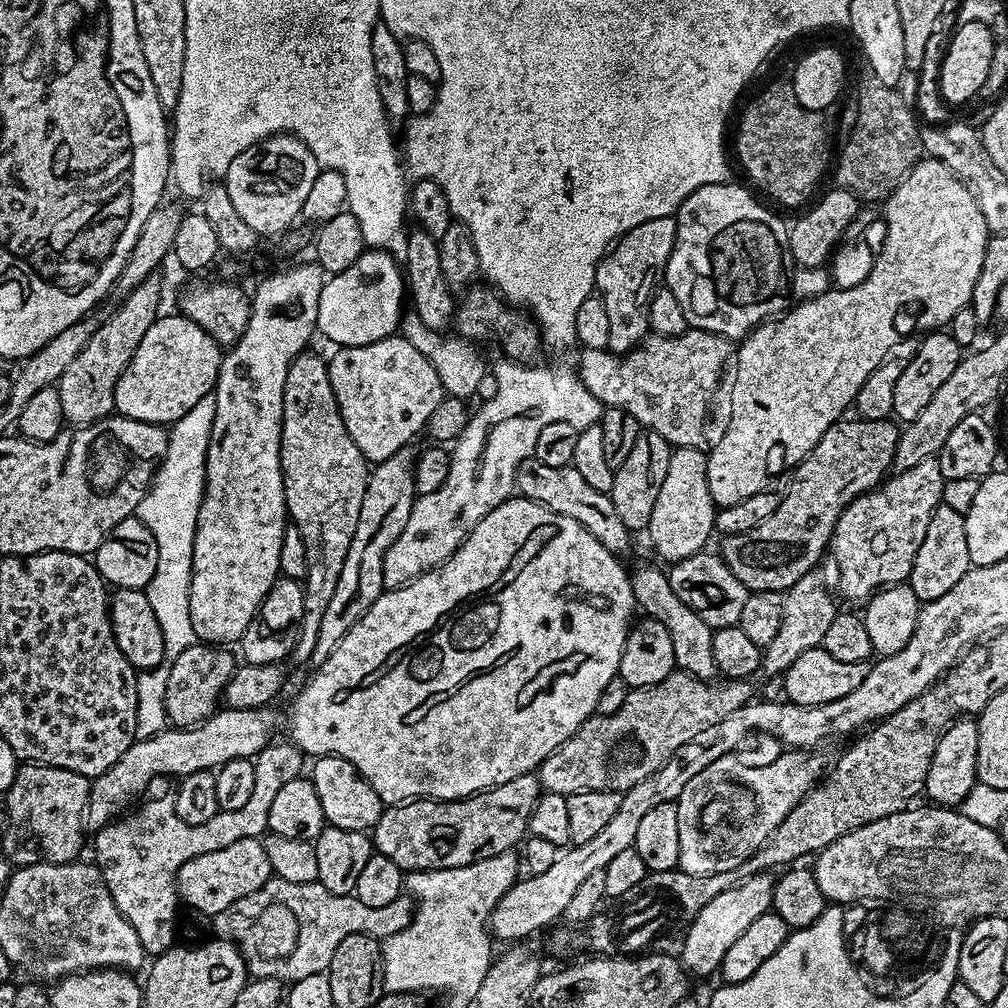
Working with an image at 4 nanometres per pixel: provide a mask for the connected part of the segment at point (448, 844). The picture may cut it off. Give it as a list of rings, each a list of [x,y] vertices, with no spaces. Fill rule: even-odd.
[[[527,772],[518,778],[510,778],[510,782],[498,784],[487,792],[478,792],[475,796],[466,796],[462,800],[421,798],[385,807],[370,835],[375,851],[390,858],[390,862],[396,863],[405,874],[470,866],[474,862],[500,856],[503,852],[511,852],[517,847],[516,843],[519,845],[525,839],[530,814],[540,795],[542,789],[539,775]]]

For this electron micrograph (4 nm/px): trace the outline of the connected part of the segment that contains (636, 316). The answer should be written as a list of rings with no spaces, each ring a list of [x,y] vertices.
[[[675,215],[654,218],[634,226],[634,230],[620,237],[600,259],[600,265],[596,267],[595,291],[602,302],[606,302],[606,314],[610,314],[610,342],[607,351],[617,354],[629,352],[649,335],[648,307],[674,250],[675,237]]]

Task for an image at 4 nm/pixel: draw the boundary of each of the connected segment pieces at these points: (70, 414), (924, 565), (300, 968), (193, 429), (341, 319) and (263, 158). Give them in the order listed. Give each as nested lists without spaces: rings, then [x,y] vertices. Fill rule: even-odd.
[[[153,274],[142,285],[132,291],[127,299],[121,301],[116,314],[100,329],[87,337],[84,349],[61,375],[58,387],[62,398],[62,414],[69,425],[93,424],[113,415],[116,407],[116,387],[118,378],[130,366],[134,350],[142,343],[146,330],[161,315],[160,280]]]
[[[941,502],[930,518],[930,526],[926,526],[926,538],[922,538],[922,546],[918,546],[918,554],[914,558],[914,566],[906,581],[914,590],[917,600],[927,602],[934,598],[942,598],[962,574],[973,567],[970,562],[970,550],[966,546],[966,522],[964,513],[950,510]]]
[[[275,878],[267,880],[254,894],[246,898],[238,898],[234,906],[226,906],[214,917],[214,924],[221,937],[232,941],[244,955],[244,964],[256,978],[274,978],[281,982],[295,982],[302,978],[310,978],[310,974],[327,973],[330,958],[334,958],[334,950],[342,942],[342,938],[350,938],[350,934],[366,934],[383,942],[388,936],[406,930],[414,915],[414,900],[411,895],[402,894],[394,898],[386,906],[366,906],[356,895],[343,896],[330,894],[326,886],[321,884],[303,884],[302,882],[286,882]]]
[[[215,395],[204,396],[198,406],[190,406],[182,418],[168,428],[168,445],[156,477],[147,494],[134,513],[158,542],[158,570],[150,578],[146,589],[150,607],[162,626],[165,657],[173,658],[192,644],[197,643],[194,622],[190,618],[190,586],[192,585],[192,559],[194,538],[198,526],[198,510],[204,497],[206,482],[206,454],[210,446],[210,434],[216,413]]]
[[[366,250],[346,270],[329,275],[324,282],[324,289],[318,302],[318,322],[316,323],[319,335],[333,340],[336,346],[353,348],[363,344],[373,344],[385,340],[401,327],[402,313],[406,308],[406,281],[401,265],[396,264],[397,257],[384,250]]]
[[[291,134],[270,136],[267,140],[260,140],[254,146],[242,150],[234,162],[224,171],[222,183],[226,194],[230,194],[230,202],[234,202],[234,210],[238,210],[238,218],[250,226],[250,230],[256,232],[257,237],[279,237],[288,231],[300,220],[302,202],[310,195],[310,189],[314,187],[314,178],[322,171],[320,163],[314,158],[310,146]]]

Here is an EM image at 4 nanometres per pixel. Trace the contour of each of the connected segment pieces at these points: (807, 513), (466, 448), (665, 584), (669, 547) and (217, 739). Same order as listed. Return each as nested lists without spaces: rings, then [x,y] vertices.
[[[841,418],[818,438],[818,446],[806,454],[806,458],[795,465],[792,481],[788,489],[783,489],[778,510],[762,522],[754,530],[746,530],[746,534],[734,534],[723,537],[724,545],[718,548],[719,555],[724,557],[726,566],[746,586],[749,592],[761,592],[762,590],[774,590],[785,593],[794,582],[798,582],[807,572],[817,567],[820,555],[825,555],[829,547],[832,531],[836,529],[838,518],[844,512],[844,507],[852,500],[866,492],[873,491],[889,475],[894,462],[894,450],[900,438],[900,428],[891,419],[864,420],[861,418]]]
[[[500,358],[494,367],[497,376],[497,392],[494,396],[485,399],[481,408],[471,413],[466,430],[451,445],[450,455],[452,465],[450,474],[444,485],[434,494],[417,495],[416,504],[412,507],[410,522],[406,522],[406,530],[398,534],[398,542],[390,546],[384,555],[382,574],[384,575],[385,589],[401,588],[423,572],[429,572],[445,560],[450,559],[454,550],[468,537],[470,530],[490,514],[502,502],[506,502],[513,495],[516,487],[516,471],[524,460],[535,453],[538,446],[538,434],[543,428],[550,426],[550,422],[570,422],[577,430],[589,428],[592,424],[599,424],[604,414],[605,405],[601,404],[590,390],[581,382],[575,371],[563,372],[556,368],[532,368],[531,363],[517,362],[507,358]]]
[[[640,564],[636,569],[631,569],[630,579],[636,608],[644,611],[643,615],[647,619],[657,620],[662,622],[662,626],[666,626],[666,634],[670,634],[670,642],[674,646],[676,668],[681,672],[689,672],[699,680],[715,681],[718,673],[712,646],[714,630],[706,622],[702,622],[702,618],[698,618],[698,614],[694,614],[694,610],[690,610],[690,606],[686,606],[682,598],[678,598],[678,594],[674,594],[667,571],[663,567],[655,568],[652,564]]]
[[[680,446],[673,451],[670,467],[666,470],[666,482],[662,482],[662,490],[658,490],[658,502],[654,502],[654,514],[650,514],[646,529],[657,554],[667,562],[690,558],[714,536],[718,509],[710,498],[706,483],[708,457],[703,451],[700,453],[692,447]]]
[[[227,706],[215,711],[211,717],[197,727],[177,728],[169,727],[163,732],[133,740],[132,745],[106,770],[101,776],[91,781],[92,792],[88,795],[88,811],[86,824],[89,829],[95,830],[115,820],[121,814],[127,813],[147,793],[154,780],[161,778],[183,778],[194,774],[196,771],[215,770],[220,765],[231,760],[247,760],[256,757],[273,739],[272,716],[268,710],[256,709],[232,709]]]

